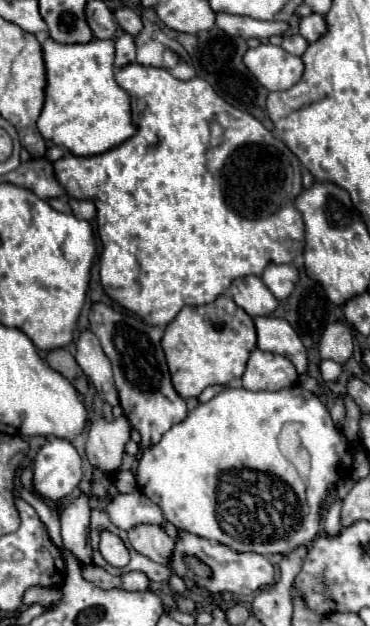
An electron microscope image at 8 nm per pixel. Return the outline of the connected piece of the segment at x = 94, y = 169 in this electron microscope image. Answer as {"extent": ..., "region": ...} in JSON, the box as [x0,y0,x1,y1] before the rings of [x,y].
{"extent":[53,63,305,327],"region":[[[129,63],[115,71],[115,81],[121,89],[125,89],[131,95],[131,119],[137,125],[137,133],[107,153],[93,155],[93,157],[65,155],[53,163],[57,181],[61,183],[69,199],[87,199],[87,201],[93,201],[97,207],[97,233],[103,245],[101,255],[99,255],[99,275],[101,275],[101,285],[107,297],[117,301],[121,307],[133,311],[135,315],[139,315],[145,323],[155,325],[155,327],[165,327],[177,317],[177,313],[185,305],[211,303],[217,295],[223,295],[227,291],[233,279],[247,277],[247,275],[261,275],[269,263],[291,263],[295,255],[303,251],[305,225],[303,225],[301,213],[293,205],[295,197],[303,189],[301,171],[299,171],[299,163],[295,161],[293,153],[283,141],[277,141],[271,135],[271,131],[267,131],[255,117],[223,101],[213,91],[213,87],[199,77],[193,77],[189,81],[179,81],[167,69]]]}

